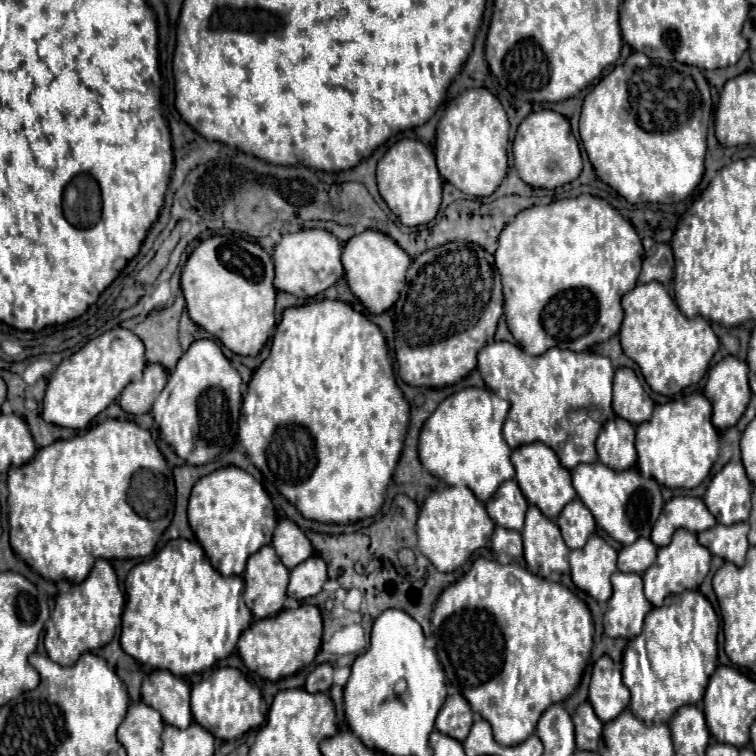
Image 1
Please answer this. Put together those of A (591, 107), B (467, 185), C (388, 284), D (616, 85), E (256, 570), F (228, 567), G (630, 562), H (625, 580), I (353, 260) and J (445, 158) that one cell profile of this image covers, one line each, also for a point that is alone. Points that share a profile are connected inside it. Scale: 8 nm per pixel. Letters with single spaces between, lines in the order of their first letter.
A D
B J
C I
E
F
G
H

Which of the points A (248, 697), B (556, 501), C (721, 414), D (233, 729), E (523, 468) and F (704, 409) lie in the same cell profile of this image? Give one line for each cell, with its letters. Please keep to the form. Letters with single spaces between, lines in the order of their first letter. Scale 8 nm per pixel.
A D
B E
C
F

